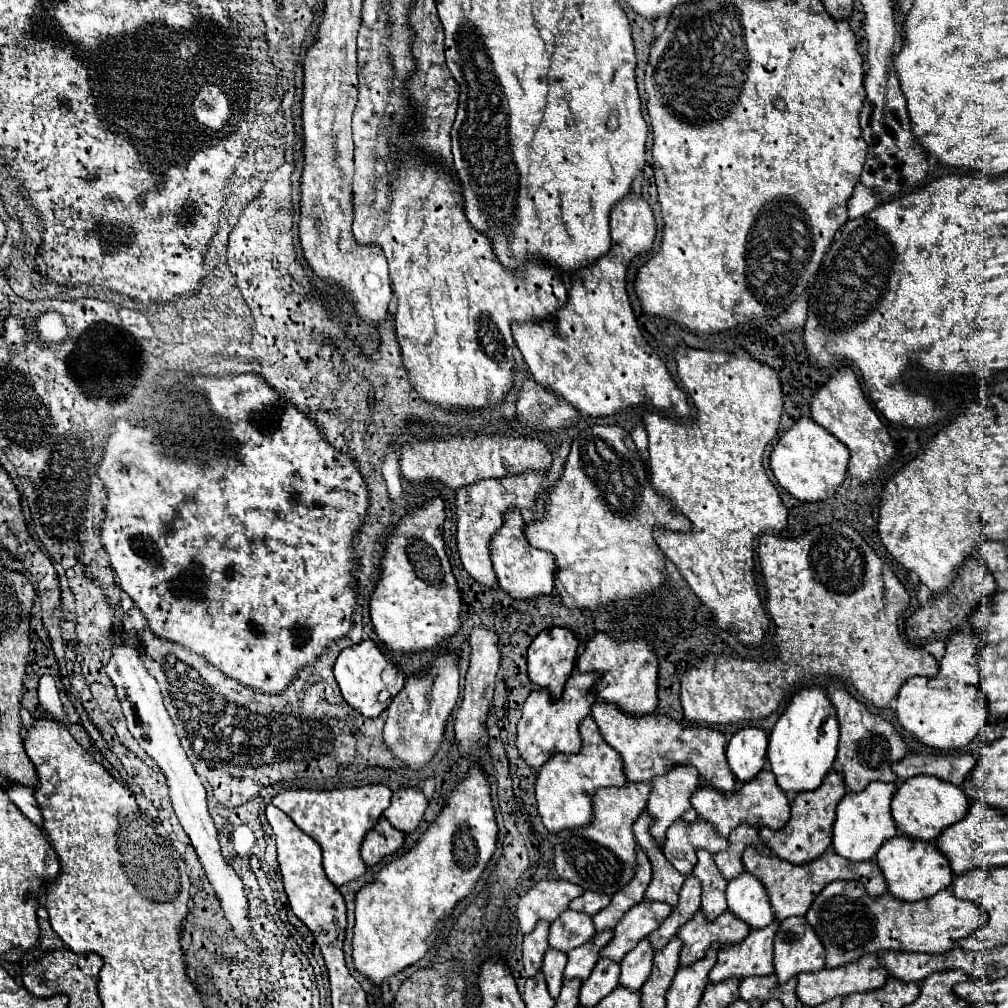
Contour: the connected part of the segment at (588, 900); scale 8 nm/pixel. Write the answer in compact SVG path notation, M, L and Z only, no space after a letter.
M584 892L582 896L578 896L578 898L574 898L574 900L570 902L570 908L594 916L594 914L600 912L602 908L606 908L608 904L610 904L610 898L608 898L606 894L598 894L598 892Z

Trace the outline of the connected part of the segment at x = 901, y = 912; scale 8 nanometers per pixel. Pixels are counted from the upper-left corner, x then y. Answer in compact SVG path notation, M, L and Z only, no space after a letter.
M836 880L816 896L806 912L806 920L816 930L828 952L826 968L836 968L878 950L942 954L960 938L978 930L978 926L986 922L986 912L978 910L972 902L954 898L952 890L940 890L918 902L902 902L890 892L870 896L858 880Z

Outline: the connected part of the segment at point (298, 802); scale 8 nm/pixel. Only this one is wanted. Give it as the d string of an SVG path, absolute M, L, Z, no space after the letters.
M368 784L360 788L334 788L334 790L288 790L272 798L272 804L286 812L294 824L312 836L324 854L324 872L334 886L356 880L366 872L360 856L364 836L376 826L382 812L388 808L392 790L386 784Z

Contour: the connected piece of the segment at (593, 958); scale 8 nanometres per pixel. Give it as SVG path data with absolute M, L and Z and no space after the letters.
M604 930L604 932L596 932L594 938L590 938L590 942L582 944L576 950L568 952L568 964L564 970L564 978L582 978L586 980L592 972L592 968L596 966L598 958L600 958L600 950L612 940L614 930Z

